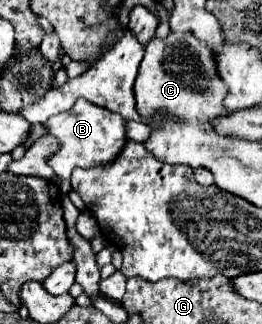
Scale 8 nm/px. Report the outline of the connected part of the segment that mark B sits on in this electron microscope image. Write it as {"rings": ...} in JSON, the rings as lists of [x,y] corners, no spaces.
{"rings":[[[77,99],[77,103],[59,115],[53,115],[51,119],[47,119],[45,129],[47,135],[53,135],[59,141],[59,151],[55,151],[55,155],[51,155],[49,167],[53,167],[55,175],[63,179],[61,185],[61,193],[69,193],[69,177],[71,171],[75,167],[95,167],[95,165],[107,165],[111,163],[119,151],[123,149],[127,137],[125,137],[125,119],[121,115],[115,115],[113,111],[105,111],[103,107],[95,107],[93,103],[87,103],[87,99]]]}

